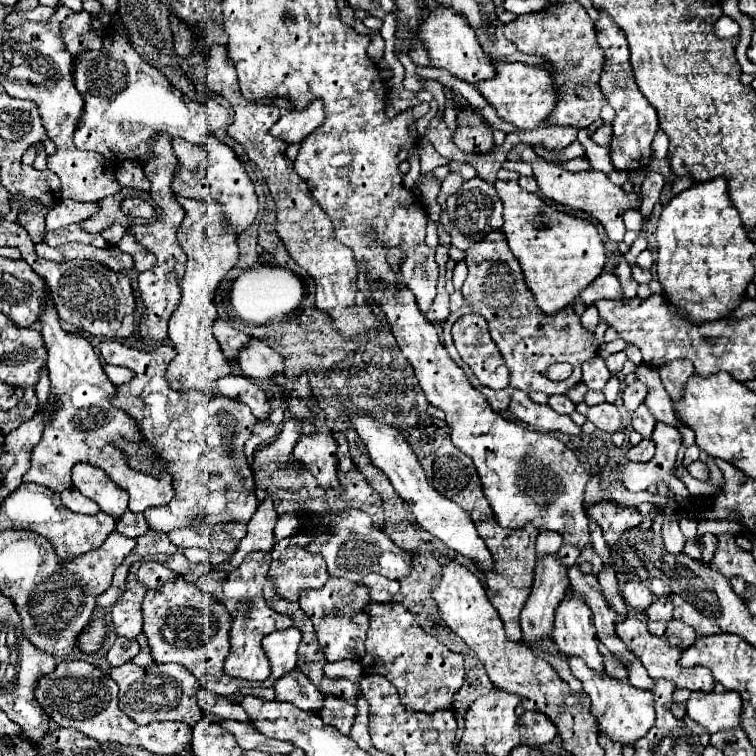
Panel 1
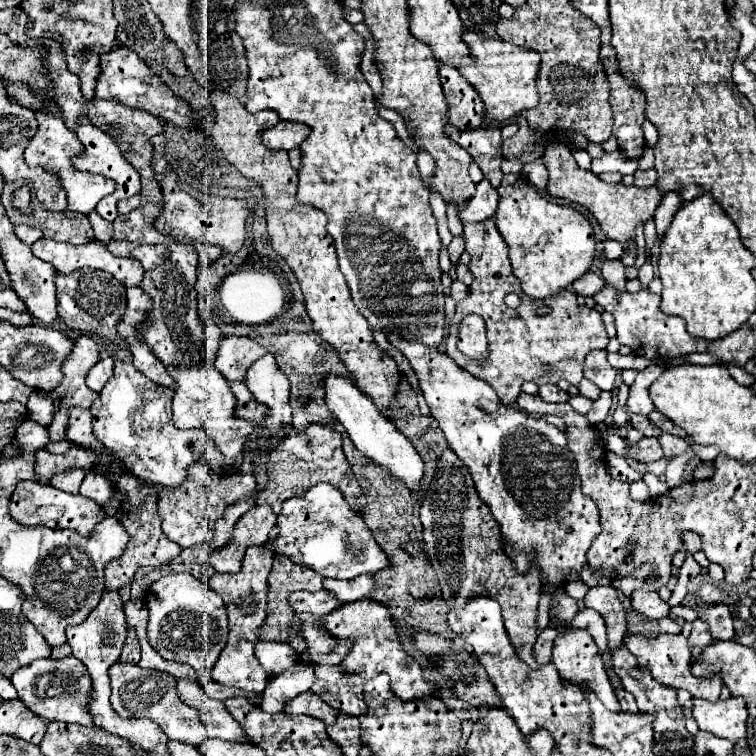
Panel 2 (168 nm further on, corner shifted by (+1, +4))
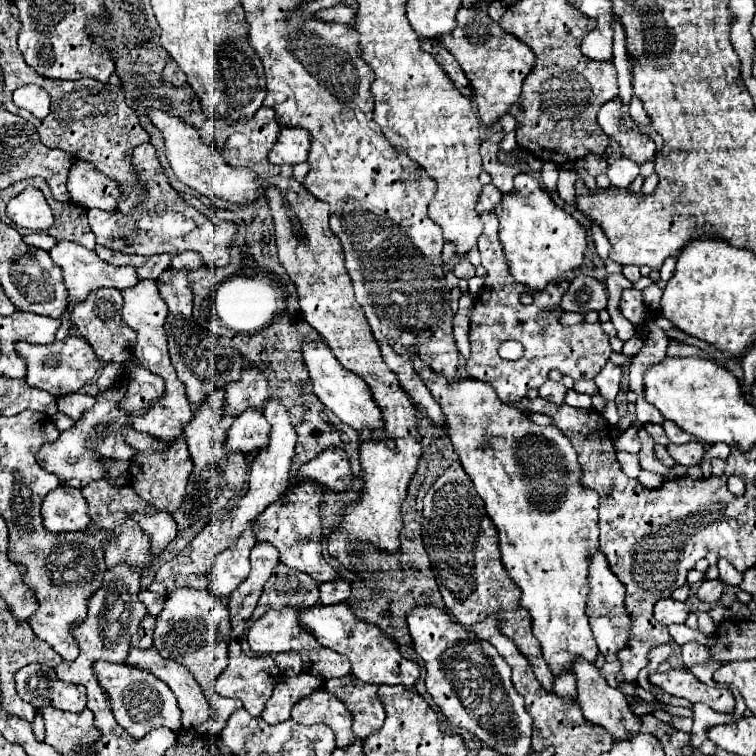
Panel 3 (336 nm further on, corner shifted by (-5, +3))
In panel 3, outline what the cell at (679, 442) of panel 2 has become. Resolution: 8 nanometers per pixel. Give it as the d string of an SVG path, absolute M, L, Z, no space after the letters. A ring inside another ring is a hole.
M692 440L692 442L680 444L680 446L670 444L670 446L668 446L668 452L670 452L670 456L674 458L676 464L682 464L682 466L690 468L690 466L700 464L702 454L704 454L704 446L702 446L698 440Z

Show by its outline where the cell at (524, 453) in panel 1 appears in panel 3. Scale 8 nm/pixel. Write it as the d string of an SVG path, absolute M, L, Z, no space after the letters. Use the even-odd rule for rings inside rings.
M418 356L414 358L414 368L432 398L440 404L458 460L468 478L474 482L478 496L484 500L486 514L498 530L500 560L508 576L522 590L520 606L532 616L532 632L540 642L542 656L546 658L552 674L558 676L572 670L576 658L584 658L594 664L598 658L598 646L586 614L590 592L586 568L590 566L590 556L598 548L598 494L578 484L582 472L570 440L566 440L566 436L562 436L562 432L554 426L538 426L516 406L500 402L498 396L494 396L494 388L488 388L490 384L480 384L480 380L474 378L446 384L446 380L442 380L436 372L430 372L430 366L422 364Z

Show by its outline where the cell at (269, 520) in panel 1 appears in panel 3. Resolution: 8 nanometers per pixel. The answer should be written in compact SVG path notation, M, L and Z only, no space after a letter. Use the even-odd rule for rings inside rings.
M252 526L246 528L246 532L240 536L238 544L234 548L228 548L226 552L216 556L214 568L206 574L208 578L208 592L228 604L230 594L246 580L250 572L248 554L252 546L256 544L256 536L252 532Z

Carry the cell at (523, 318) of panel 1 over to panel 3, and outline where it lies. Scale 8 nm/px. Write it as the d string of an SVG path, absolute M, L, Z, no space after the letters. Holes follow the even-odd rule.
M494 212L480 214L480 218L484 222L484 232L478 238L478 250L482 256L482 266L488 274L484 280L484 290L472 310L472 356L466 362L466 372L472 378L490 384L496 390L498 398L506 404L518 404L528 388L540 388L548 380L548 372L552 368L558 368L562 374L568 374L574 380L592 380L612 354L608 334L604 334L600 322L582 322L576 326L562 326L558 322L562 314L560 298L568 288L566 280L552 280L550 294L538 292L538 298L530 306L524 306L520 302L520 292L524 292L526 288L522 284L516 284L516 280L508 272L508 264L498 238L498 218ZM506 340L518 340L524 346L524 356L520 360L510 362L498 356L498 346Z

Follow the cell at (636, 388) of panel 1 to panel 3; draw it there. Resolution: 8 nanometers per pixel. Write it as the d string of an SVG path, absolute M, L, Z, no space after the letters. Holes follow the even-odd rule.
M638 396L638 402L636 402L636 416L638 416L638 422L640 424L662 424L666 418L652 406L644 400L644 396Z

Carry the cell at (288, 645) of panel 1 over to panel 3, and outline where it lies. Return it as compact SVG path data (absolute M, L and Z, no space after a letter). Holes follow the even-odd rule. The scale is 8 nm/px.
M190 588L174 590L166 600L164 610L156 618L154 648L160 652L160 656L170 658L190 670L190 674L200 684L212 708L212 716L204 722L204 726L196 730L200 734L220 734L230 718L230 704L240 704L240 700L218 696L218 692L214 690L216 676L224 670L224 664L228 664L228 642L230 642L228 608L220 600L214 600L214 596L210 596L206 590Z

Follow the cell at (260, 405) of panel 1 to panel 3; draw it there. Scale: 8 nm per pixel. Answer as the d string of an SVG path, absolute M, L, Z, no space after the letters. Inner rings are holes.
M242 412L238 420L234 420L232 428L228 430L228 438L224 442L224 450L240 452L240 454L254 454L268 446L270 424L262 416L262 412Z

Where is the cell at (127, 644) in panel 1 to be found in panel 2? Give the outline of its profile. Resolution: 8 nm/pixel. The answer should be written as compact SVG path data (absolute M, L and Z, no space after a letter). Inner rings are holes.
M130 629L126 635L122 655L120 655L120 663L138 663L138 661L140 661L140 645L138 645L136 633Z

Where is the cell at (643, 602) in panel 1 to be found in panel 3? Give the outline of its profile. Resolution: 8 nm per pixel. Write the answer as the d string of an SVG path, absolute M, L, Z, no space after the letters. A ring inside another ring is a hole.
M672 598L660 600L654 606L654 618L660 624L666 624L666 626L670 626L670 624L684 624L688 614L690 614L690 608L684 602L678 602L678 600L672 600Z

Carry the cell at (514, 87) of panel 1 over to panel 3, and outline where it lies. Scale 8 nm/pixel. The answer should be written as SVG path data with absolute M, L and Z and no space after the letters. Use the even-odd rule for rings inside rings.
M464 6L456 14L456 28L448 34L438 36L438 40L450 50L450 54L458 60L466 78L470 80L472 98L476 102L482 124L490 126L498 122L498 118L506 114L506 108L510 108L510 104L518 100L522 82L534 66L534 52L510 32L504 32L500 24L494 22L484 10Z

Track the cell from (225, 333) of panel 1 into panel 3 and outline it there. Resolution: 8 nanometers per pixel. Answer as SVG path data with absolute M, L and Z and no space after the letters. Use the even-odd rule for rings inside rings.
M246 366L242 370L242 380L232 382L226 388L226 408L224 408L224 412L228 416L236 418L248 408L262 408L266 398L270 398L266 376L256 366Z

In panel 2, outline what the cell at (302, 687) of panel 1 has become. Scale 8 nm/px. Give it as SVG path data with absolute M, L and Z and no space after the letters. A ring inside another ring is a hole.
M310 691L290 699L284 705L284 711L290 713L290 715L310 715L310 717L316 717L316 719L322 719L326 725L332 725L336 721L336 709L328 707L318 695L310 693Z

